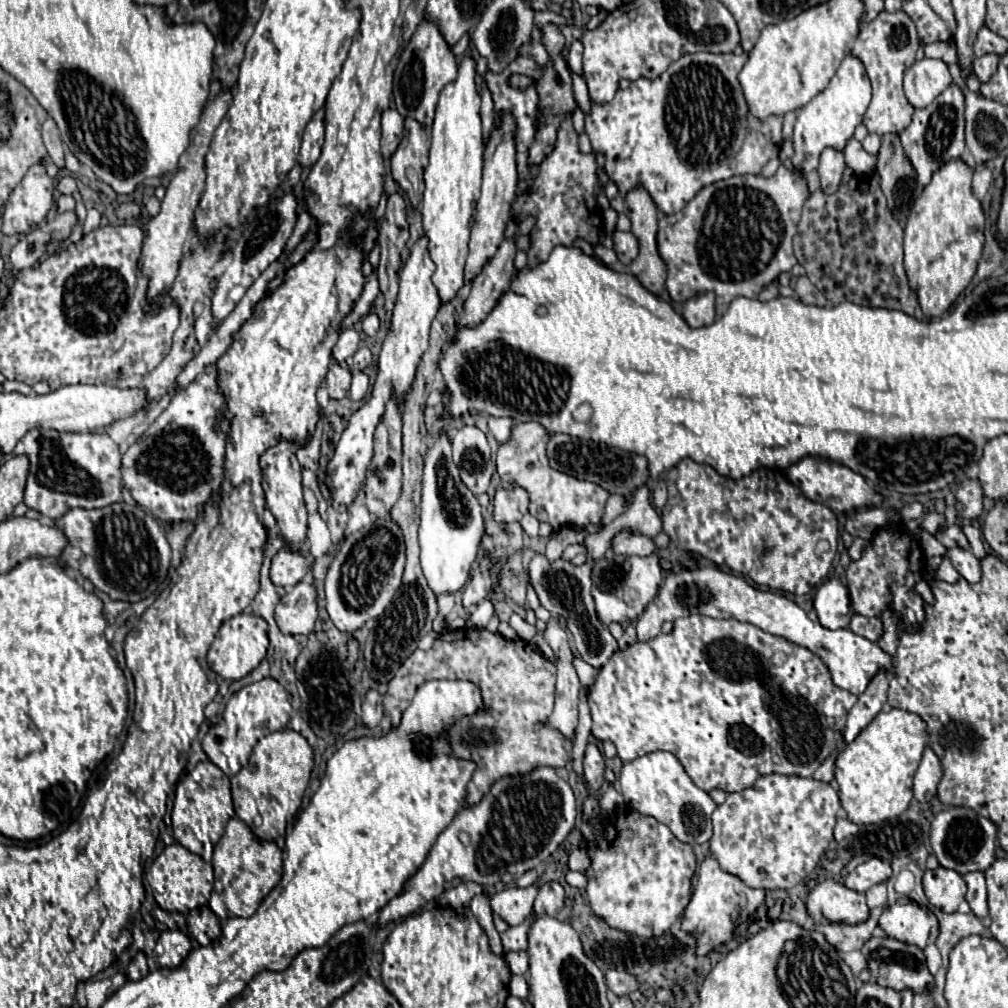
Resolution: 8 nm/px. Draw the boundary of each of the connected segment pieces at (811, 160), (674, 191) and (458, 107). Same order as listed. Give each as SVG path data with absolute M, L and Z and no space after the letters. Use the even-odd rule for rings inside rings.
M846 54L838 72L830 80L828 88L820 92L812 102L808 102L802 110L798 110L798 120L796 120L794 138L792 138L794 140L794 156L792 156L794 168L798 168L802 174L808 174L816 170L818 156L824 148L832 146L832 148L842 150L848 138L852 138L854 128L862 122L864 112L870 104L870 96L872 96L872 86L866 76L864 64L856 56Z
M698 52L698 54L684 54L680 60L672 62L668 66L668 70L658 76L656 80L648 80L648 78L638 78L634 82L630 82L630 86L626 90L618 90L614 100L612 102L604 102L604 104L592 104L592 110L586 112L586 134L592 142L592 152L594 154L604 154L606 158L606 174L612 182L616 182L618 186L618 192L622 198L626 198L626 194L638 186L642 186L654 200L658 212L662 214L676 214L678 210L682 210L704 186L712 184L712 182L718 182L718 180L726 180L726 178L732 178L736 174L758 174L766 162L770 158L776 158L778 156L778 150L780 150L780 144L782 144L782 118L768 118L766 122L758 122L756 118L750 116L750 112L746 110L746 100L742 98L742 90L738 86L738 72L742 70L746 62L746 54L742 56L734 56L734 54L710 54L710 52Z
M464 56L458 66L456 80L446 84L440 92L436 118L430 130L430 164L424 172L426 190L422 198L422 218L424 218L422 222L424 222L424 234L430 240L428 244L430 258L436 264L432 282L438 288L442 302L448 302L450 298L454 298L454 294L464 284L468 238L470 238L470 228L474 224L476 200L478 200L480 184L482 184L482 154L484 154L484 142L482 142L482 122L480 122L480 94L476 90L476 60L472 56Z

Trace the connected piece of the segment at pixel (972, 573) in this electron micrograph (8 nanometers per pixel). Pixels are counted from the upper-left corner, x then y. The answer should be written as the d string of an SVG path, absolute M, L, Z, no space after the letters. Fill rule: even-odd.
M948 550L946 556L952 560L954 568L960 572L960 576L970 582L970 584L978 584L982 578L982 568L980 568L980 560L968 552L968 550Z

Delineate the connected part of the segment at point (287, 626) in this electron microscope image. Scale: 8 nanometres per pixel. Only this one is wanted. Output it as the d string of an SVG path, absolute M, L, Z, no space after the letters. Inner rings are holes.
M298 582L290 594L286 594L274 612L276 624L284 634L310 634L318 620L316 586L310 582Z

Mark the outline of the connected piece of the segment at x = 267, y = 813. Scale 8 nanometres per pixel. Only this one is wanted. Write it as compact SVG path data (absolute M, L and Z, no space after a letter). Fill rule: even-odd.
M278 730L258 740L250 762L232 778L232 800L240 820L244 820L252 832L262 840L276 840L284 836L288 820L296 816L304 790L309 784L312 766L312 748L306 738L294 730ZM254 816L262 816L262 826L254 826Z

